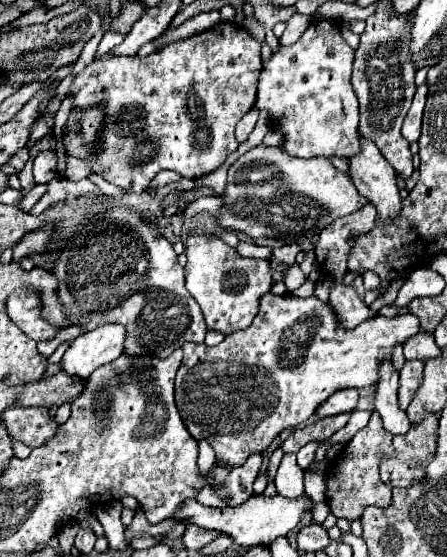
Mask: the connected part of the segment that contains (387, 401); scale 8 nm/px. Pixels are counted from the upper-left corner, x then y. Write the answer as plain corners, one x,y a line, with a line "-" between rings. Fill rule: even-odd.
382,363
382,379
376,391
376,411
384,421
384,429
392,435
406,435
410,421
398,405
398,371
392,363

